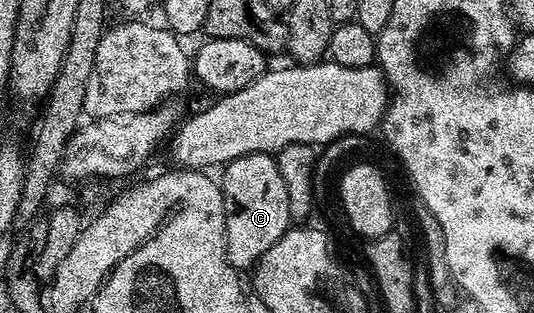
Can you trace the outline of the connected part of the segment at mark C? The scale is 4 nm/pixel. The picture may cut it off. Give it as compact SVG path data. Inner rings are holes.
M271 154L243 155L230 161L223 168L224 179L219 180L220 192L224 198L226 209L226 253L228 260L237 269L255 268L256 262L264 256L266 249L274 245L293 226L294 220L290 213L290 197L286 197L286 185L282 181L282 173L278 173L278 165Z

